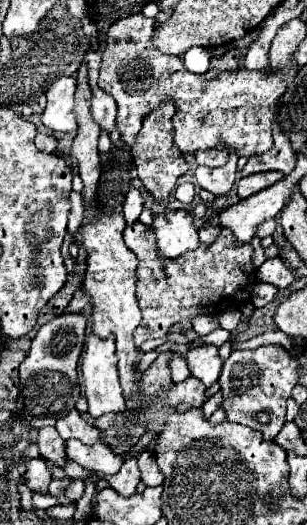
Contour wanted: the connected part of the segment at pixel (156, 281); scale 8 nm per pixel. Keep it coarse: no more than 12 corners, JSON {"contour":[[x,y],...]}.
{"contour":[[135,221],[137,347],[183,319],[249,303],[251,243],[223,225],[215,243],[163,261]]}

